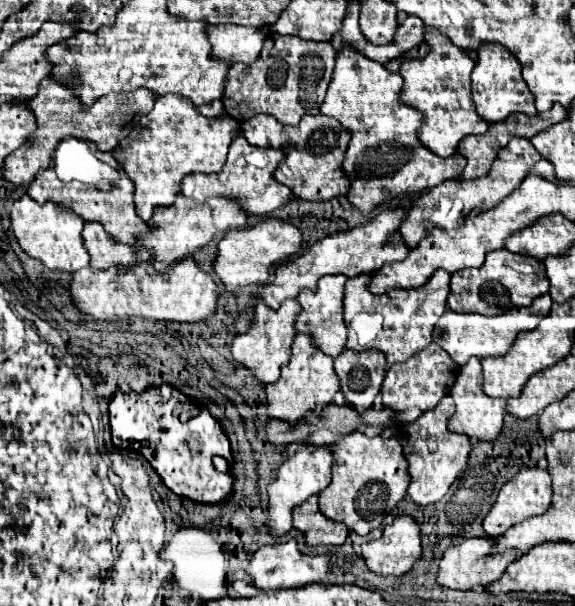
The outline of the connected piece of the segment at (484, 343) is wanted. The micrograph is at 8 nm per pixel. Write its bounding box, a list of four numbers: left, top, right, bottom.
[433,295,553,365]

